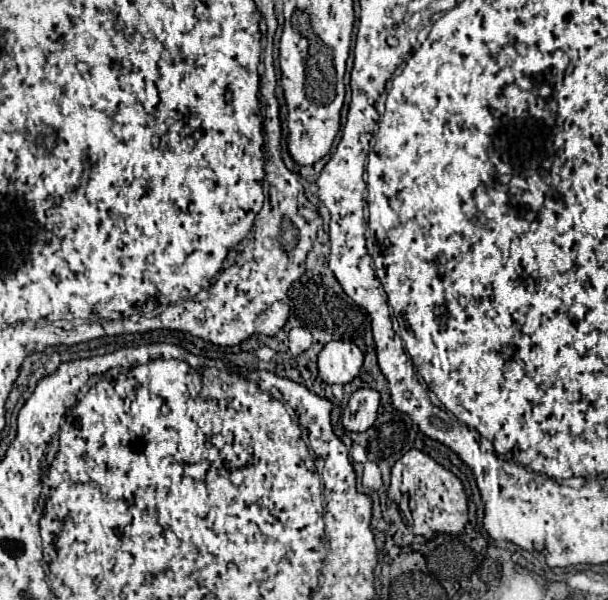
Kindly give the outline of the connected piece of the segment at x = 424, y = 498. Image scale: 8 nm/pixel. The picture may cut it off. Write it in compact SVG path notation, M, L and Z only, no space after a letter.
M420 450L406 452L392 466L392 488L406 490L410 496L410 512L412 512L412 530L418 536L430 538L432 534L460 534L468 522L468 496L460 478L456 478L450 470L442 468L428 454Z

